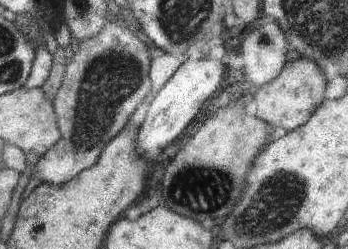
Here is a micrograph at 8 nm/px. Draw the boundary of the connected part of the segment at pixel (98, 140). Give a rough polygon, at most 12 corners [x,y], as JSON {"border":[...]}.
{"border":[[116,19],[76,43],[35,163],[92,167],[150,93],[148,47]]}

